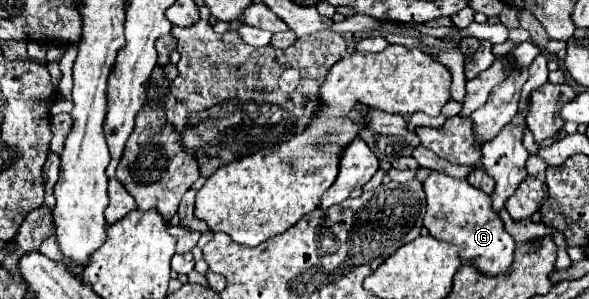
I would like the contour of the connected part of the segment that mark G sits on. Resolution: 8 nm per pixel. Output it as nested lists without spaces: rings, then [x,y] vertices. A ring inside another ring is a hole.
[[[429,170],[423,190],[427,196],[425,228],[431,236],[459,246],[461,258],[473,260],[483,274],[503,274],[511,266],[515,242],[505,230],[499,214],[491,210],[489,194],[475,190],[475,186],[471,186],[465,178],[451,178],[437,170]]]

